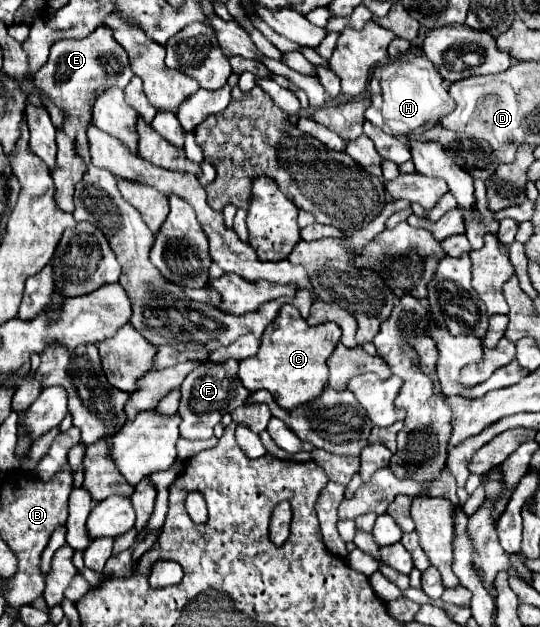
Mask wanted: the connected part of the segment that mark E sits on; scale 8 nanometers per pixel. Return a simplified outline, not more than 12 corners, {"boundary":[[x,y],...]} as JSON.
{"boundary":[[100,25],[60,39],[34,75],[66,113],[57,129],[56,203],[74,211],[90,161],[96,93],[132,79],[128,53]]}

